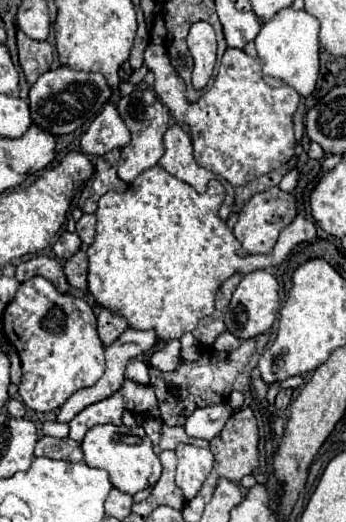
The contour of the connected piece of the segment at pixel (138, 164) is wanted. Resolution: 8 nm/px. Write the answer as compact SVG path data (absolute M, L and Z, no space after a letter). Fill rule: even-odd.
M145 89L145 91L135 91L129 97L121 97L121 101L117 103L117 111L131 133L131 143L121 149L119 177L125 183L131 183L139 173L143 173L145 169L151 169L161 159L161 155L165 151L163 133L169 127L169 109L157 99L157 95L153 91Z

